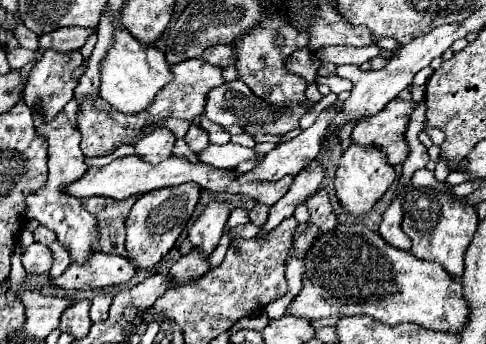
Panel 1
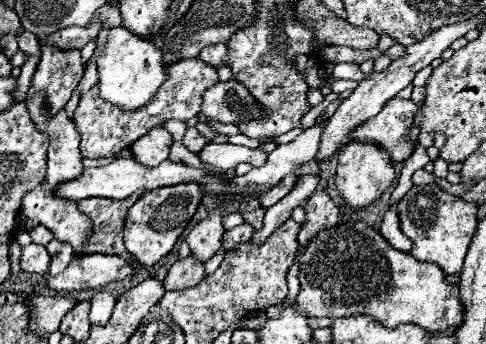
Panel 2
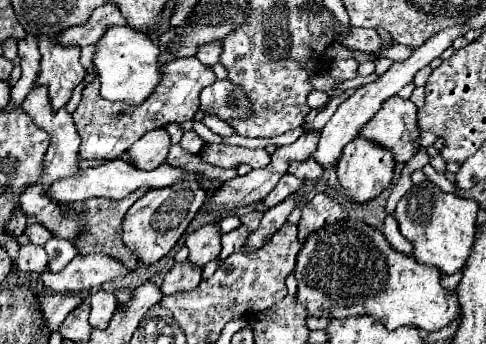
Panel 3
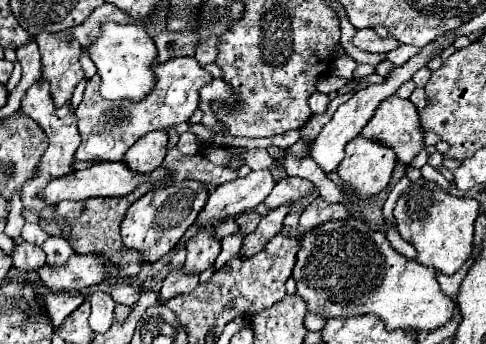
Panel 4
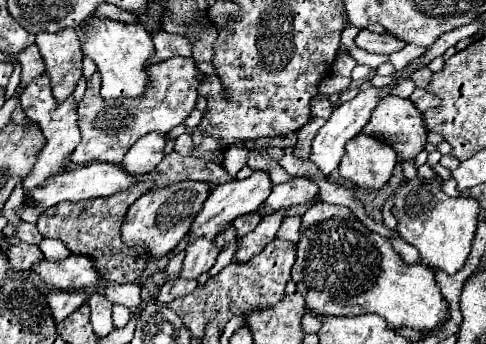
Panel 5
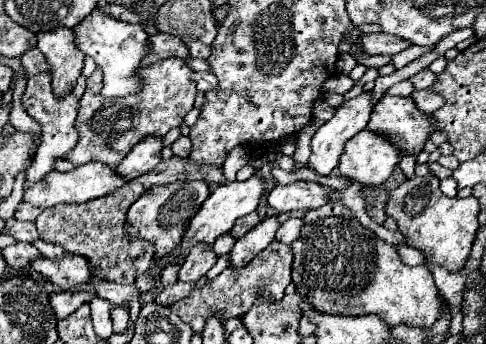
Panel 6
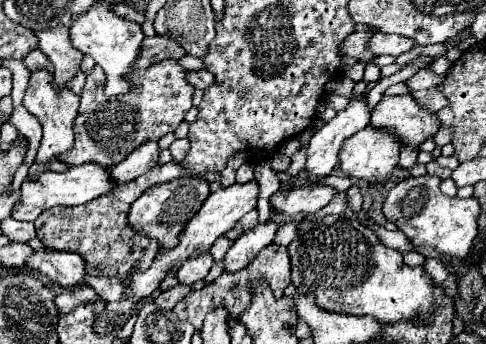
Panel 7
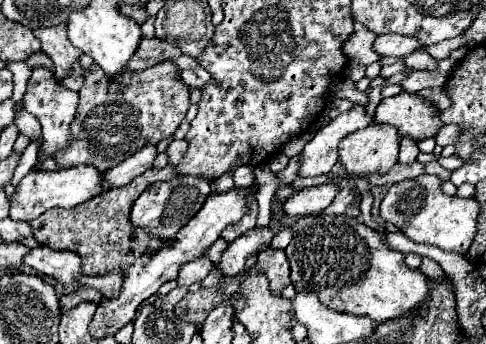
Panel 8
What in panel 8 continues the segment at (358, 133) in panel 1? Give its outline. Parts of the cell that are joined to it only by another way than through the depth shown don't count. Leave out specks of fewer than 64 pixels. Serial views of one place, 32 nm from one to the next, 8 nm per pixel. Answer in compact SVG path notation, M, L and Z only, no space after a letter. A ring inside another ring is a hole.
M400 92L382 100L376 108L374 122L392 124L402 136L410 136L416 142L436 136L444 126L440 120L440 110L432 102L410 92Z

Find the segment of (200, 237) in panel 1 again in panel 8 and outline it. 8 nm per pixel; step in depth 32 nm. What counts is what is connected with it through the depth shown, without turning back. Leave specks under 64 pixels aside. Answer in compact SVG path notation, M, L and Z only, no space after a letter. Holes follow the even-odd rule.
M200 256L200 258L196 258L194 262L182 264L180 274L178 274L178 278L176 278L178 286L190 286L190 284L194 284L194 282L202 282L202 280L210 274L212 266L214 266L214 264L212 264L206 256Z

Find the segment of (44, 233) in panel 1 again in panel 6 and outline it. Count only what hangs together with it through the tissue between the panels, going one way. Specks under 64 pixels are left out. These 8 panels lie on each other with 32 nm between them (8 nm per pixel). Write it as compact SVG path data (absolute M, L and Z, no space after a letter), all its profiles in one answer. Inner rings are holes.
M8 218L6 220L6 232L12 238L16 238L18 242L34 242L34 240L38 240L34 222L20 222L16 218Z

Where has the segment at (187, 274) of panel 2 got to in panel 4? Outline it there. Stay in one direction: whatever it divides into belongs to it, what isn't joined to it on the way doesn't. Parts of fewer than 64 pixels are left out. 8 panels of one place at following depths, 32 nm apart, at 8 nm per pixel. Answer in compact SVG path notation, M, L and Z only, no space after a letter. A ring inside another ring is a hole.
M184 268L168 274L160 288L160 300L170 300L178 294L188 294L198 286L198 276L184 276Z

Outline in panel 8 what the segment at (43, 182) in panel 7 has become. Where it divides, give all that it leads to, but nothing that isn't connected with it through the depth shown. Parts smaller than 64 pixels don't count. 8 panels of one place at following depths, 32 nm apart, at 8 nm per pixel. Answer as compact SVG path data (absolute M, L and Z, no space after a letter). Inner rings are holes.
M76 166L76 168L68 168L68 170L34 170L28 172L22 182L16 186L14 194L10 196L10 218L12 220L24 220L30 222L34 218L38 218L40 214L44 214L50 208L72 208L76 204L80 204L82 200L90 200L92 196L98 196L102 192L102 174L96 172L96 168L92 166Z

